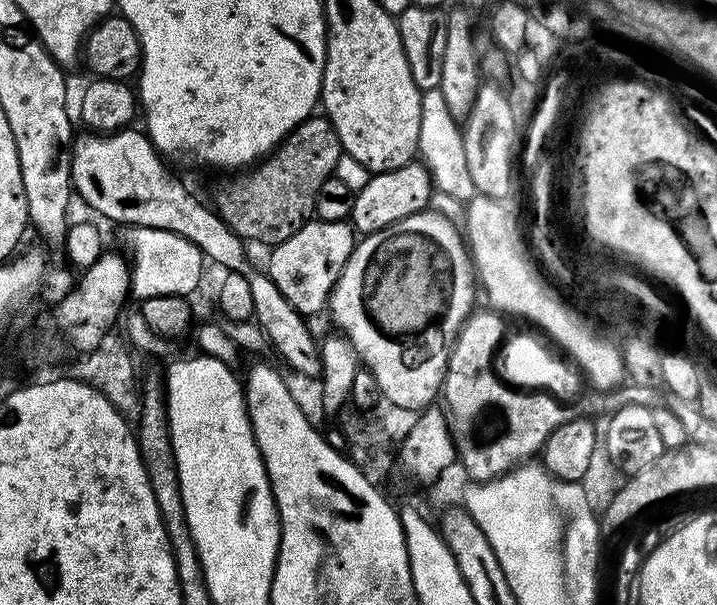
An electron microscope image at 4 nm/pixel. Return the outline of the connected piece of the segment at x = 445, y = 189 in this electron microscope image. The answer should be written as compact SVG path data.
M439 88L423 91L420 104L419 142L417 151L429 169L433 185L438 192L466 204L476 194L473 179L466 163L463 133L446 106Z

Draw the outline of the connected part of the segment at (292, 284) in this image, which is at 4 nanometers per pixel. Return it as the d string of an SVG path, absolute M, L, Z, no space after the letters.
M312 218L269 251L266 273L291 307L304 310L315 296L327 301L355 245L356 231L349 221Z

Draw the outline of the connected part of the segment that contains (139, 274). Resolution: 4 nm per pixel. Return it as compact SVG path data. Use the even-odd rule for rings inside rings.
M131 227L127 232L132 244L130 290L133 297L145 300L158 296L187 297L195 290L204 265L204 256L197 245L172 231L152 227Z

